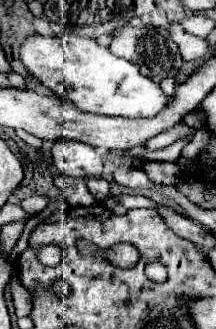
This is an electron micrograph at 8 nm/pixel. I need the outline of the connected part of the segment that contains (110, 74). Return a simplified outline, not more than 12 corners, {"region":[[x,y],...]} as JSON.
{"region":[[30,34],[28,72],[82,112],[152,118],[168,96],[86,36]]}

